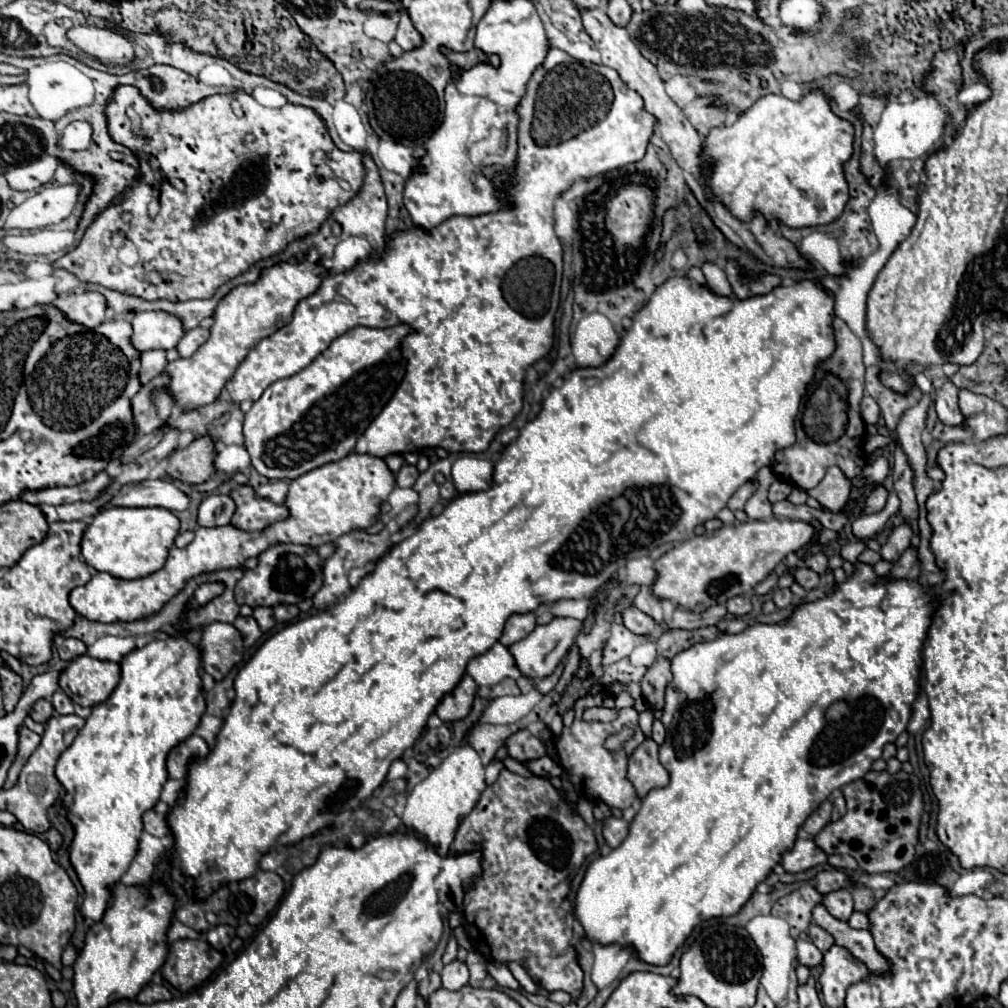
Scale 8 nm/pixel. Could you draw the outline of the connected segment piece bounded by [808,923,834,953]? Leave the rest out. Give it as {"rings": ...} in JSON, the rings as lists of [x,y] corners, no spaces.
{"rings":[[[810,923],[808,937],[810,937],[810,941],[812,941],[812,943],[822,951],[822,953],[834,945],[834,939],[830,937],[830,933],[826,933],[824,929],[820,929],[820,927],[814,925],[814,923]]]}

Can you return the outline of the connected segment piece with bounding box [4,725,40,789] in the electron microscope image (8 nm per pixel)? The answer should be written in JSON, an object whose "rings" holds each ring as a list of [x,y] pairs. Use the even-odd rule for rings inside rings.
{"rings":[[[22,725],[22,729],[18,729],[18,753],[16,753],[16,759],[14,759],[12,767],[8,769],[8,777],[6,777],[4,789],[6,789],[6,787],[10,789],[10,787],[18,781],[18,773],[22,771],[24,763],[28,761],[28,757],[34,753],[34,749],[36,749],[38,745],[40,745],[40,735]]]}

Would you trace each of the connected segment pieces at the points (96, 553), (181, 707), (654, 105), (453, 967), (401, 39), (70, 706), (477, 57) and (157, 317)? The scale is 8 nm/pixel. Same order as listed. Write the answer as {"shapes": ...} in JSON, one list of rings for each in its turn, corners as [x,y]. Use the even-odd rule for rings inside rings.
{"shapes":[[[[104,507],[86,527],[82,557],[96,571],[120,579],[146,577],[166,563],[168,551],[178,535],[178,517],[162,507]]],[[[168,637],[164,641],[154,639],[146,647],[126,655],[120,661],[120,667],[122,677],[118,687],[104,703],[92,707],[86,725],[78,731],[78,737],[60,755],[56,765],[56,779],[66,789],[62,805],[70,825],[74,827],[74,839],[68,847],[70,863],[84,887],[82,915],[92,921],[102,919],[102,913],[110,903],[110,885],[120,881],[136,857],[142,833],[142,815],[156,805],[162,785],[168,779],[166,757],[170,749],[194,733],[206,711],[202,681],[198,677],[200,651],[184,637]]],[[[584,9],[582,11],[582,21],[584,21],[584,29],[590,35],[590,39],[594,41],[596,49],[602,55],[602,65],[612,67],[618,71],[620,79],[634,89],[642,99],[644,99],[644,107],[650,115],[654,115],[656,119],[656,131],[660,133],[660,137],[666,141],[666,145],[670,147],[670,153],[674,155],[676,163],[690,171],[696,179],[700,179],[700,167],[702,167],[702,159],[698,157],[702,151],[702,137],[698,135],[698,131],[690,125],[690,121],[684,117],[682,109],[668,97],[668,93],[664,91],[664,83],[656,71],[656,67],[646,61],[646,57],[642,57],[640,49],[634,45],[634,41],[630,39],[630,35],[626,33],[626,29],[616,27],[610,17],[600,11],[600,9]]],[[[454,959],[452,963],[444,965],[444,969],[440,971],[440,977],[442,977],[442,987],[450,991],[458,991],[468,983],[468,967],[464,961]]],[[[402,9],[402,17],[400,17],[400,23],[398,23],[394,41],[396,41],[404,51],[412,51],[412,49],[416,49],[416,47],[422,45],[422,37],[420,37],[418,31],[414,29],[414,25],[412,25],[412,21],[410,21],[406,9]]],[[[58,689],[58,691],[54,693],[52,705],[54,705],[54,711],[60,713],[60,715],[74,713],[74,703],[70,701],[70,697],[66,697],[66,693],[62,693],[62,689]]],[[[474,47],[472,51],[466,51],[466,53],[452,53],[450,51],[450,61],[456,63],[462,71],[466,71],[478,63],[488,63],[488,57],[486,57],[486,53],[482,53],[480,49]]],[[[142,311],[132,319],[132,345],[142,353],[148,349],[174,349],[184,335],[182,321],[166,311]]]]}

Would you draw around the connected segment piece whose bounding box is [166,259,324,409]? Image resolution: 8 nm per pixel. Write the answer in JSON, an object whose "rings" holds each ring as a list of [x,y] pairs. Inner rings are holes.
{"rings":[[[280,261],[272,267],[262,269],[260,277],[254,283],[238,285],[228,295],[224,295],[214,309],[214,325],[210,327],[208,341],[200,345],[192,357],[166,365],[166,373],[170,375],[168,387],[174,393],[176,405],[182,405],[184,409],[196,409],[216,401],[226,381],[234,375],[236,367],[244,361],[248,351],[264,337],[270,337],[274,331],[282,329],[282,325],[288,325],[296,305],[318,289],[322,277],[324,269],[320,261]]]}

